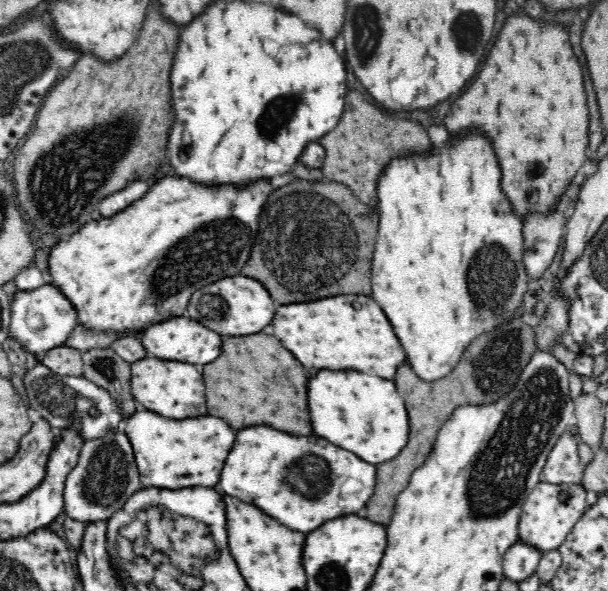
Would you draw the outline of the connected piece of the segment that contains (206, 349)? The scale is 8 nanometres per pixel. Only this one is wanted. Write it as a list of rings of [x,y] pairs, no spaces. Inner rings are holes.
[[[174,317],[168,319],[164,323],[152,325],[144,331],[142,335],[142,345],[144,349],[158,357],[158,359],[166,359],[166,361],[182,361],[182,363],[192,363],[192,365],[206,365],[210,361],[214,361],[220,355],[220,347],[222,347],[222,339],[218,333],[206,329],[204,325],[200,325],[194,319],[188,317]]]

